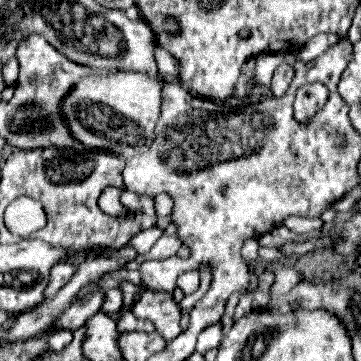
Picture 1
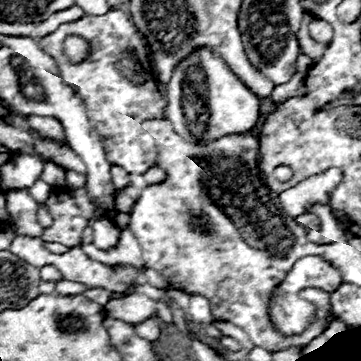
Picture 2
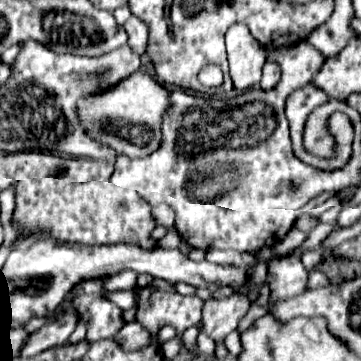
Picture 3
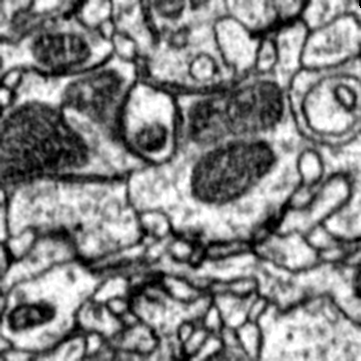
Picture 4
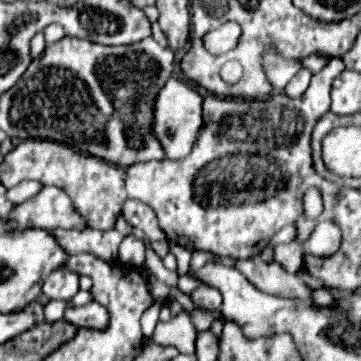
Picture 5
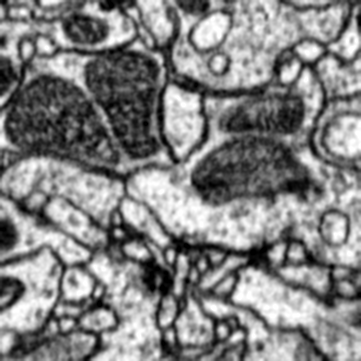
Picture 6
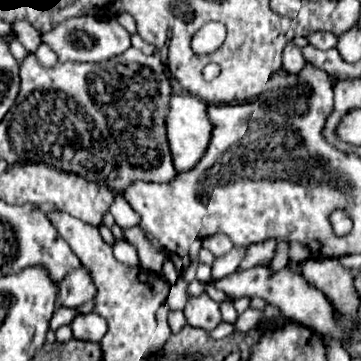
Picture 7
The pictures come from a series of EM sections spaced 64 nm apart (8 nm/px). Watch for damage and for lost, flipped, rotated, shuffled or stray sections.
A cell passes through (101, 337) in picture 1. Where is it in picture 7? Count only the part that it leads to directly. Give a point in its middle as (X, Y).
(77, 287)

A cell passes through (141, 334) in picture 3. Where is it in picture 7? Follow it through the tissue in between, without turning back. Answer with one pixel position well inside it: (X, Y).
(91, 327)

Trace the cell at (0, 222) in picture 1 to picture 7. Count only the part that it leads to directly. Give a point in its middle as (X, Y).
(28, 183)

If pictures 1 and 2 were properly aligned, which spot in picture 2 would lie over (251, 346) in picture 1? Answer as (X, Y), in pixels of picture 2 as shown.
(69, 319)

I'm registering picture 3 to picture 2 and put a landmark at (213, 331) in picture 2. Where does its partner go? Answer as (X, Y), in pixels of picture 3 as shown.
(336, 221)

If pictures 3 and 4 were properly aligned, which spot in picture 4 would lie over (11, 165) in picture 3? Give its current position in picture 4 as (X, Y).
(24, 194)

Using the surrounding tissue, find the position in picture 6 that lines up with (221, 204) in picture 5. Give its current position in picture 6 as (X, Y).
(223, 200)

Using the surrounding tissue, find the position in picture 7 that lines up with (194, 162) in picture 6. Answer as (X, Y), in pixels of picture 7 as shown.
(189, 172)

